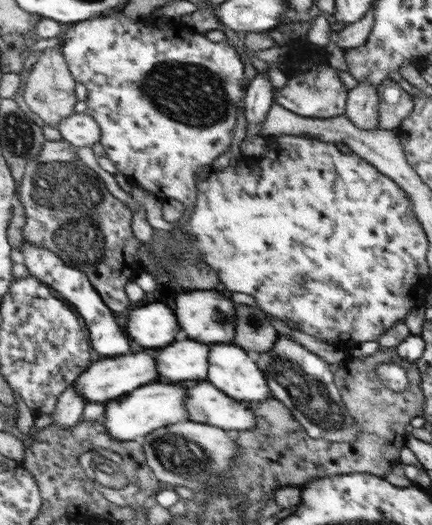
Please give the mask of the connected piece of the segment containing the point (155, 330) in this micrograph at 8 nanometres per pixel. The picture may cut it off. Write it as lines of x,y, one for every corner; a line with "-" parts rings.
165,302
149,304
143,308
135,307
131,312
129,326
125,328
131,338
135,338
145,348
163,348
184,336
179,316

